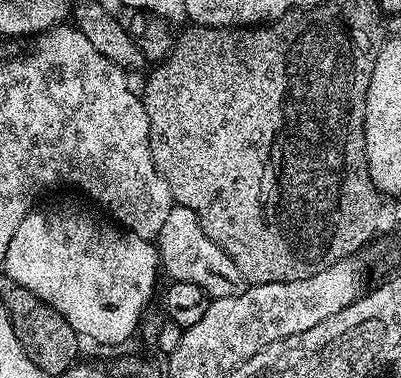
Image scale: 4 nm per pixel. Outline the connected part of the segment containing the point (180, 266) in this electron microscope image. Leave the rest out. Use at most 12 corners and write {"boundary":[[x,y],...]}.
{"boundary":[[173,204],[154,244],[172,281],[212,299],[244,293],[242,271]]}

